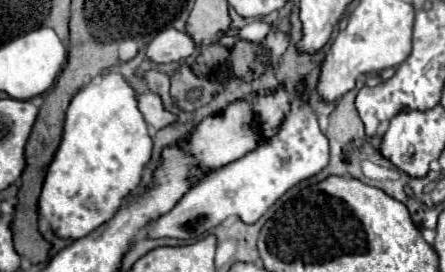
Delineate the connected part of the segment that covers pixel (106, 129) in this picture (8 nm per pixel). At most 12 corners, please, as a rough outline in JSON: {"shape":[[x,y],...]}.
{"shape":[[118,71],[70,101],[38,203],[86,237],[140,185],[152,137]]}

